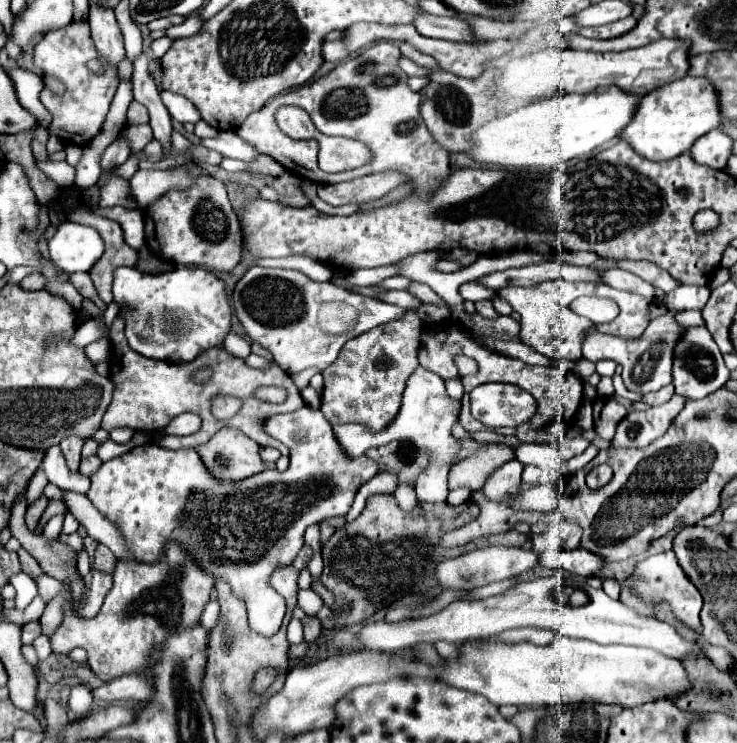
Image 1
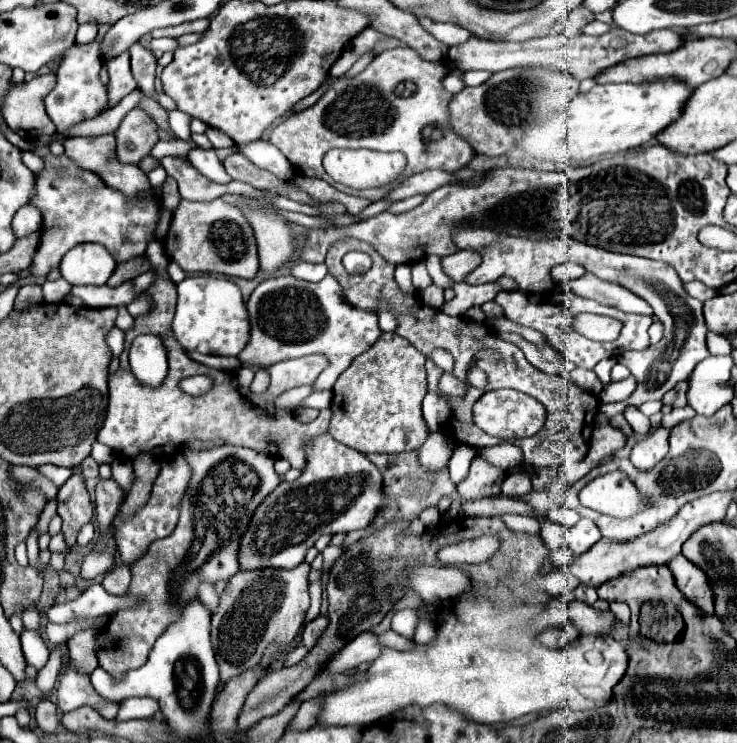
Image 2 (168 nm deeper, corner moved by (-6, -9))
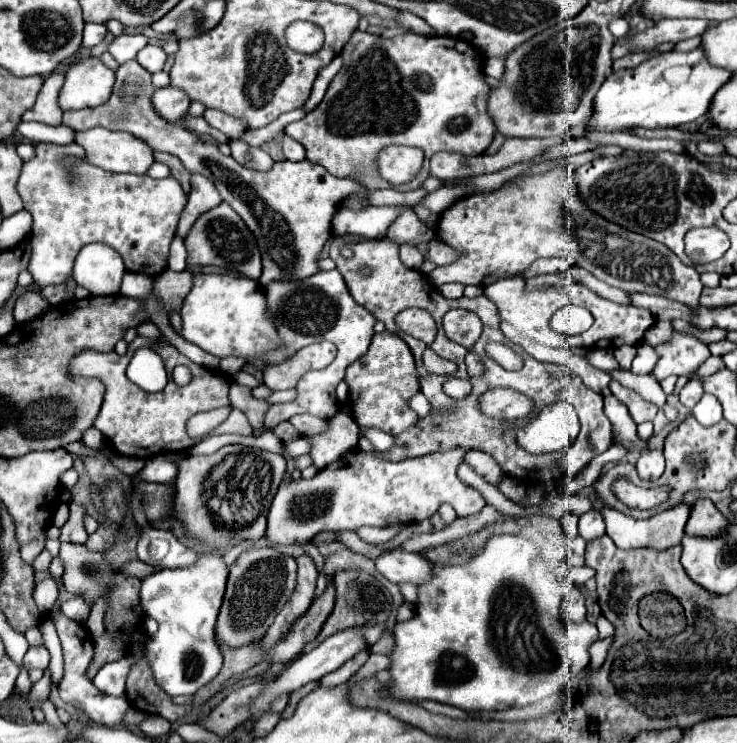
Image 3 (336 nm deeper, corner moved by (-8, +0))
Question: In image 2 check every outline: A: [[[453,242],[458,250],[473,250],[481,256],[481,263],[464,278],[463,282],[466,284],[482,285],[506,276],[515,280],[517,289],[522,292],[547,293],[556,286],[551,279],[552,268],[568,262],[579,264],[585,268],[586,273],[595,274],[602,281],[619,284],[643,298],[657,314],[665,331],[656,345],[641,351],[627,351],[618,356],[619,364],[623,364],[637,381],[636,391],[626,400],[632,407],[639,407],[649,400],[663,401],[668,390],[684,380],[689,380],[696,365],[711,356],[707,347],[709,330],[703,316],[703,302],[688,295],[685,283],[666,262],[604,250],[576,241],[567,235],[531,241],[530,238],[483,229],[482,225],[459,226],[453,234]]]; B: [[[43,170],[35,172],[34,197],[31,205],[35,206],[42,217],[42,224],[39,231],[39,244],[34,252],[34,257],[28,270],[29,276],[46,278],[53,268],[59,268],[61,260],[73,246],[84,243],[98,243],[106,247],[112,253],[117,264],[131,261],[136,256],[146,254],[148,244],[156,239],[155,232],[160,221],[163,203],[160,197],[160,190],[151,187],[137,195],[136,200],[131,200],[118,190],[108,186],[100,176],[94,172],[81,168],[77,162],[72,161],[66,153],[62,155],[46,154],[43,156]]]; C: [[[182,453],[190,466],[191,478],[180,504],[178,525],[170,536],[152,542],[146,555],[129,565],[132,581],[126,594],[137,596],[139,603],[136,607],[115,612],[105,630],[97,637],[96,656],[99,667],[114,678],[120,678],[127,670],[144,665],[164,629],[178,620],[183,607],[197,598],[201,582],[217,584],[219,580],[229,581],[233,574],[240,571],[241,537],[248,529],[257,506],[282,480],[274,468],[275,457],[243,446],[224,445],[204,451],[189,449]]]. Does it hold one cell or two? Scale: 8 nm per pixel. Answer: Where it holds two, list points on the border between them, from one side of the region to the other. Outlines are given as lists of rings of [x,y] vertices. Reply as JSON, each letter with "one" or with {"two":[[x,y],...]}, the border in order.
{"A":"one","B":"one","C":"one"}

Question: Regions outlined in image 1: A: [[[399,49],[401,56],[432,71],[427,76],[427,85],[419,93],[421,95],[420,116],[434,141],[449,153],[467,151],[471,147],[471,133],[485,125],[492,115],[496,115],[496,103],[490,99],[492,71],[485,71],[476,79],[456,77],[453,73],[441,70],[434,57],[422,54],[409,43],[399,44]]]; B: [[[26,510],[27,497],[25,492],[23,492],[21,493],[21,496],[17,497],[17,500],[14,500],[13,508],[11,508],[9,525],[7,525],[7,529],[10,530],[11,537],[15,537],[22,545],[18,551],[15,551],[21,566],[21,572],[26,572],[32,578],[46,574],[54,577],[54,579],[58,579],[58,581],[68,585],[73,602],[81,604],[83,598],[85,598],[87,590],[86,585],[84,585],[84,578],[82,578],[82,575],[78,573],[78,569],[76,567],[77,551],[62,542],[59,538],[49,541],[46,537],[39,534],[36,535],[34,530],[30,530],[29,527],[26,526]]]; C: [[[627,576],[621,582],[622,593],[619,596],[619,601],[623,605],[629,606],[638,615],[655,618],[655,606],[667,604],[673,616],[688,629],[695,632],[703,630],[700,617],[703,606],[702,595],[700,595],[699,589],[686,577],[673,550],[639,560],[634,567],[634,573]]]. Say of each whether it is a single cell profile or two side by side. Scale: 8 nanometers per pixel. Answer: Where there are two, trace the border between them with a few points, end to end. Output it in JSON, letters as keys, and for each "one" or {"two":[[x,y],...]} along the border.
{"A":"one","B":{"two":[[21,547],[36,561],[43,573]]},"C":"one"}

